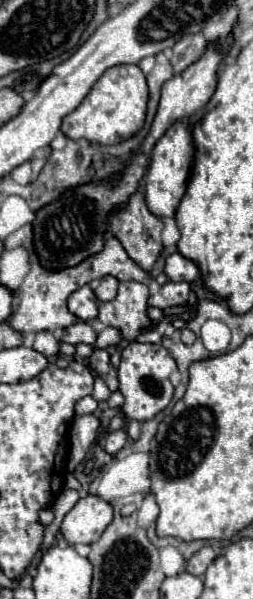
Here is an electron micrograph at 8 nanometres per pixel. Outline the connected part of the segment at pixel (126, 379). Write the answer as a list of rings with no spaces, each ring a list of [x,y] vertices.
[[[130,342],[122,354],[120,354],[120,366],[118,366],[118,380],[120,380],[120,392],[124,396],[124,404],[120,412],[124,414],[124,422],[130,420],[148,422],[158,412],[162,412],[174,394],[174,386],[170,382],[170,374],[176,370],[174,358],[168,354],[168,350],[162,344],[140,344]]]

